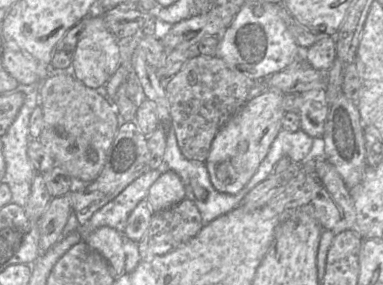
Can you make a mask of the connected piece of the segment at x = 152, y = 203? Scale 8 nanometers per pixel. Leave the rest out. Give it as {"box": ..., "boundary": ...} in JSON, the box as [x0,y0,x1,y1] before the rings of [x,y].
{"box":[146,170,185,212],"boundary":[[[166,170],[149,188],[146,200],[153,212],[167,209],[185,199],[185,187],[177,173]]]}

